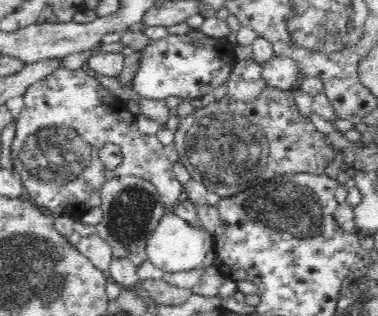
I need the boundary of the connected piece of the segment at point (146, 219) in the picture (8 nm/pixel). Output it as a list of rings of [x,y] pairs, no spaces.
[[[135,175],[113,177],[101,185],[101,210],[103,219],[96,232],[112,249],[112,259],[130,259],[135,267],[146,260],[147,241],[157,230],[166,209],[155,187],[145,179]]]

